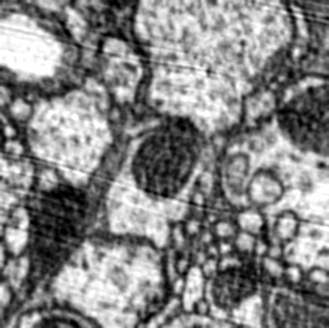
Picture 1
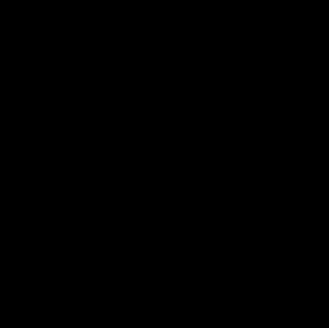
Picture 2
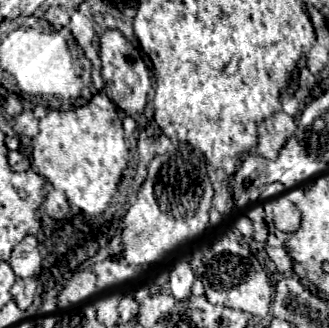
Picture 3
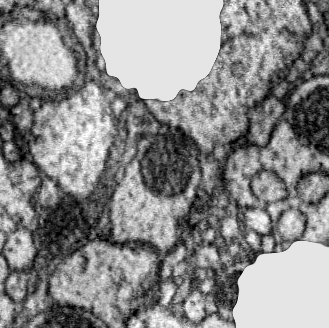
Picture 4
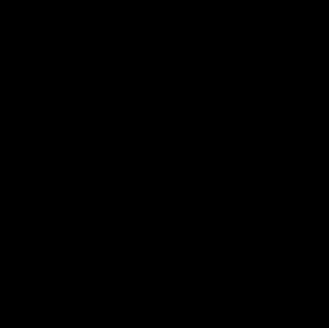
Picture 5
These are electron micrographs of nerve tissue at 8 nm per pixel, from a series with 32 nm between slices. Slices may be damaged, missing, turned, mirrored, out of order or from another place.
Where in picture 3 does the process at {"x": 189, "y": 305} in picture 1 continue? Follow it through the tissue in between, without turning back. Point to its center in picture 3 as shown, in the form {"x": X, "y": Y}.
{"x": 180, "y": 284}

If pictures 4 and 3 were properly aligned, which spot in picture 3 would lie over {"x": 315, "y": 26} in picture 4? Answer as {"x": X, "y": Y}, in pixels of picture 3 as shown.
{"x": 320, "y": 34}

